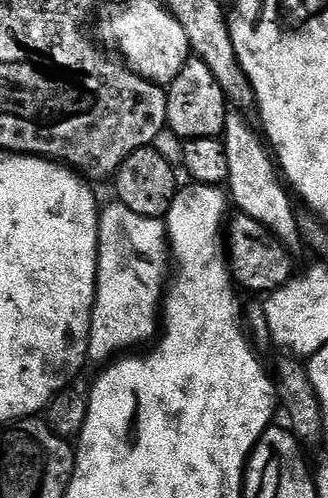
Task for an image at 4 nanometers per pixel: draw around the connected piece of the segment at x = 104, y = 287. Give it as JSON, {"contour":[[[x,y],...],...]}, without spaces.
{"contour":[[[117,200],[111,202],[111,206],[103,205],[98,215],[98,282],[94,286],[94,308],[90,312],[88,340],[89,361],[97,364],[109,363],[115,356],[141,347],[138,346],[141,342],[149,343],[159,333],[160,307],[168,285],[166,269],[172,266],[165,221],[140,216]]]}

